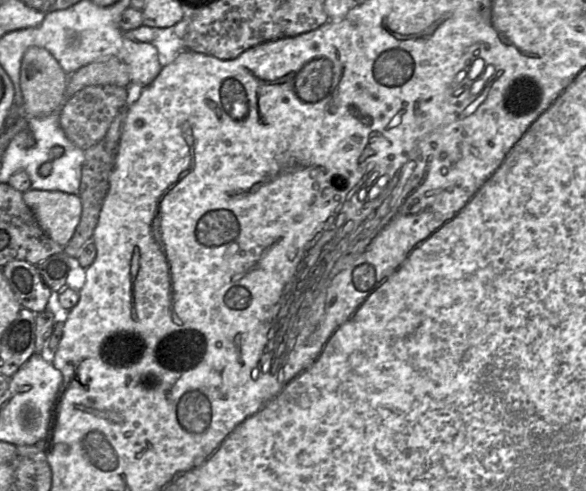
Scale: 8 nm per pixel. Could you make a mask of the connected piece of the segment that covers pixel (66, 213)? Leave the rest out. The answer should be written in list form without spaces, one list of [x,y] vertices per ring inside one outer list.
[[[30,188],[23,193],[23,200],[32,210],[42,230],[53,241],[65,247],[81,218],[80,196],[62,191]]]

